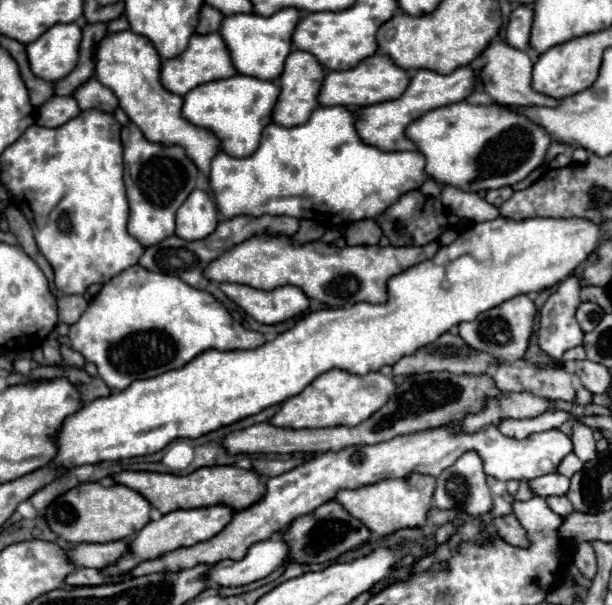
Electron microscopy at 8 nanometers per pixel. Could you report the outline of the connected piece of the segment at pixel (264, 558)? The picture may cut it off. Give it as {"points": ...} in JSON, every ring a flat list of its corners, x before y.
{"points":[[272,538,272,540,256,542,248,550,248,554,238,562,222,560,214,564,208,572,208,580,224,588,244,586,268,576,270,572,274,572,278,566,286,562,288,562,286,542,282,538]]}

